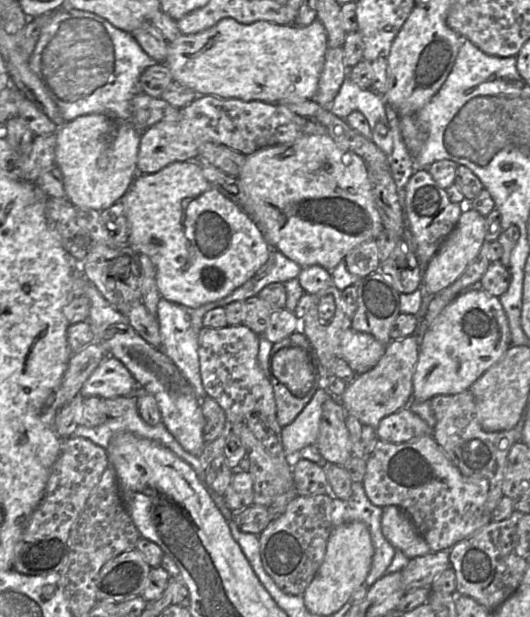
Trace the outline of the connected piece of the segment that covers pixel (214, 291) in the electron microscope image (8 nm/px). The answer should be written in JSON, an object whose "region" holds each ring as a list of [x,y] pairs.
{"region":[[[175,161],[155,173],[138,173],[120,201],[129,224],[128,245],[151,258],[160,296],[180,306],[194,309],[228,296],[254,277],[269,258],[270,245],[258,226],[204,177],[197,161]]]}

